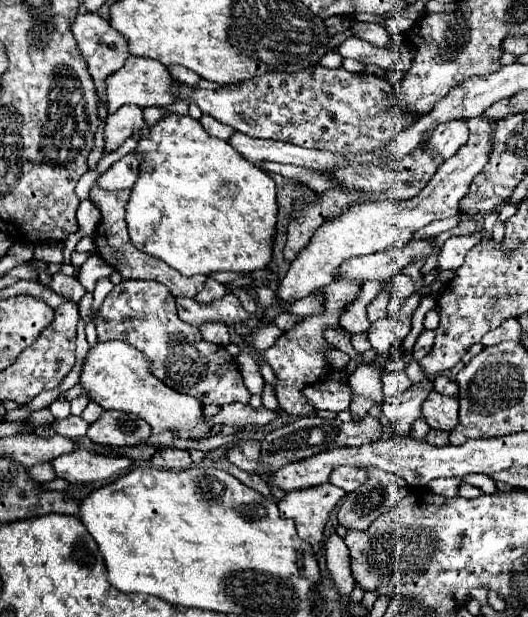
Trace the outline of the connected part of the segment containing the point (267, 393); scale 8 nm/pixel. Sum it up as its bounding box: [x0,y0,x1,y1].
[262,383,278,409]

